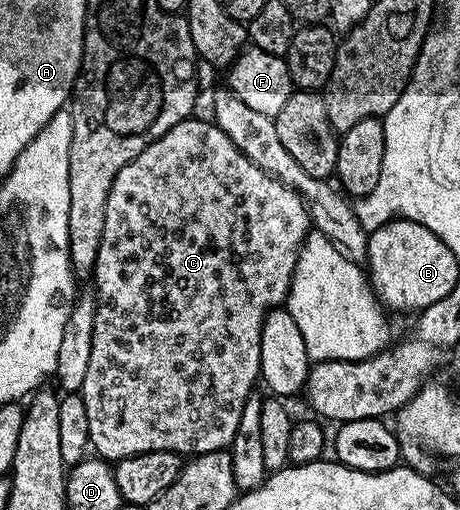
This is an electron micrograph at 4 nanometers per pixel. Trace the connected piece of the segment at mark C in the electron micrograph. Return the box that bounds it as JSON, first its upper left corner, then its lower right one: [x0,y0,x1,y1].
[81,116,311,460]

